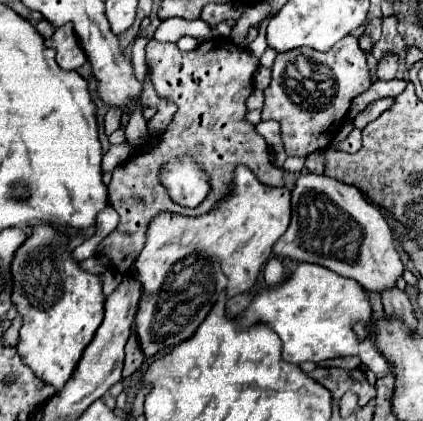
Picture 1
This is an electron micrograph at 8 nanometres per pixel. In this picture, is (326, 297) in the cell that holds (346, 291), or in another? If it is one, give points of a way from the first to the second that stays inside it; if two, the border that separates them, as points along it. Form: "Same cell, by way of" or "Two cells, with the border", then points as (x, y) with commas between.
Same cell, by way of (336, 296)

